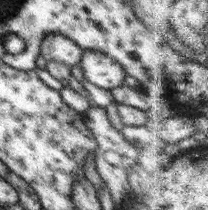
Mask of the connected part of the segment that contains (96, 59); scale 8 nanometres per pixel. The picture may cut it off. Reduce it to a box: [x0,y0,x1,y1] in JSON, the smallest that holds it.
[80,51,129,90]

